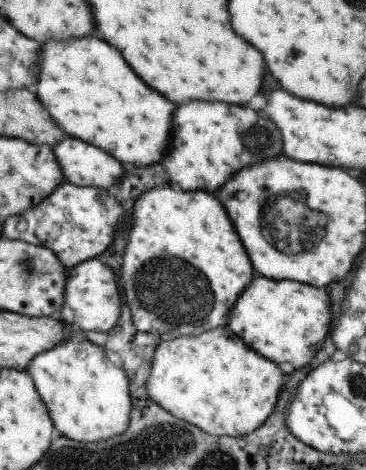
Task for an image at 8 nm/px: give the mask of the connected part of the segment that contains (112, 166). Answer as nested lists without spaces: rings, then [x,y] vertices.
[[[64,137],[53,147],[65,180],[81,187],[110,188],[124,177],[124,168],[101,148],[76,137]]]

